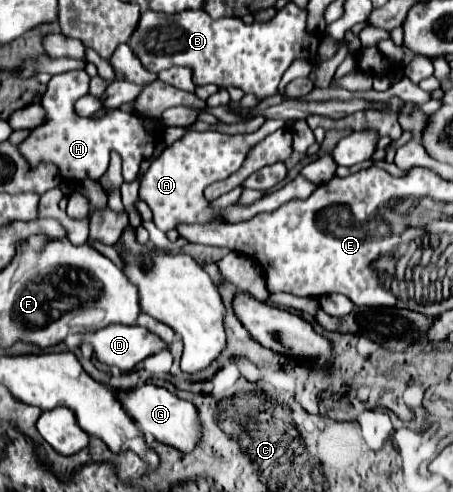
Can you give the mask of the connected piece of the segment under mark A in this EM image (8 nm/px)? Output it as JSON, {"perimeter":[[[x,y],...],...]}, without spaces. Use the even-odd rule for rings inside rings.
{"perimeter":[[[266,119],[258,131],[246,133],[246,135],[226,135],[226,133],[216,133],[216,131],[202,131],[202,133],[188,131],[180,141],[174,141],[170,147],[166,147],[164,153],[156,161],[152,161],[150,169],[144,173],[140,181],[140,199],[144,199],[148,207],[152,209],[156,227],[166,233],[170,229],[176,229],[180,223],[202,223],[202,225],[210,221],[238,223],[238,221],[252,219],[256,213],[262,213],[262,211],[276,211],[278,207],[282,207],[284,203],[292,199],[308,199],[312,191],[316,189],[316,185],[308,183],[308,179],[304,179],[302,175],[286,183],[286,187],[280,187],[278,191],[262,199],[256,199],[250,205],[234,203],[222,209],[212,209],[210,201],[204,197],[204,189],[210,183],[222,181],[230,177],[234,171],[238,171],[248,151],[256,143],[260,143],[266,135],[270,135],[272,131],[280,127],[284,127],[282,119]]]}

